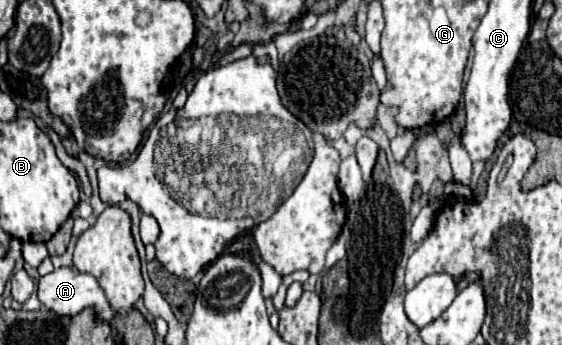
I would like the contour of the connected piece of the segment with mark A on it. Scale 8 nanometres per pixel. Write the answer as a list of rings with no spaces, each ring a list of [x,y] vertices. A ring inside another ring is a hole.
[[[57,268],[55,272],[43,276],[39,282],[39,300],[43,302],[43,306],[47,310],[55,312],[57,316],[75,316],[83,308],[91,308],[95,312],[95,322],[111,324],[111,320],[115,316],[99,282],[91,274],[81,274],[75,268]]]

